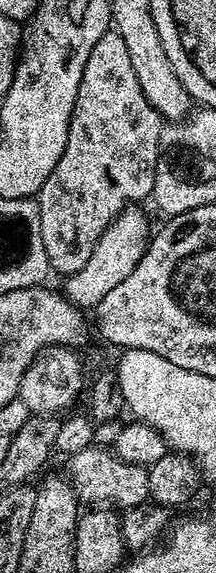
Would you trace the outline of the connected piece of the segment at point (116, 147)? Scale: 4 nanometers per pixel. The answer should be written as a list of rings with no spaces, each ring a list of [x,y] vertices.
[[[109,29],[99,36],[95,48],[91,48],[91,56],[87,56],[63,156],[59,156],[55,172],[47,176],[40,194],[36,195],[39,232],[43,236],[49,269],[54,275],[68,276],[79,272],[79,268],[91,260],[91,252],[95,252],[95,244],[99,244],[99,236],[103,236],[105,229],[132,203],[129,201],[132,198],[148,199],[152,195],[157,161],[161,155],[162,129],[161,114],[151,108],[147,96],[143,96],[143,88],[139,88],[123,36],[119,36],[117,30]]]

